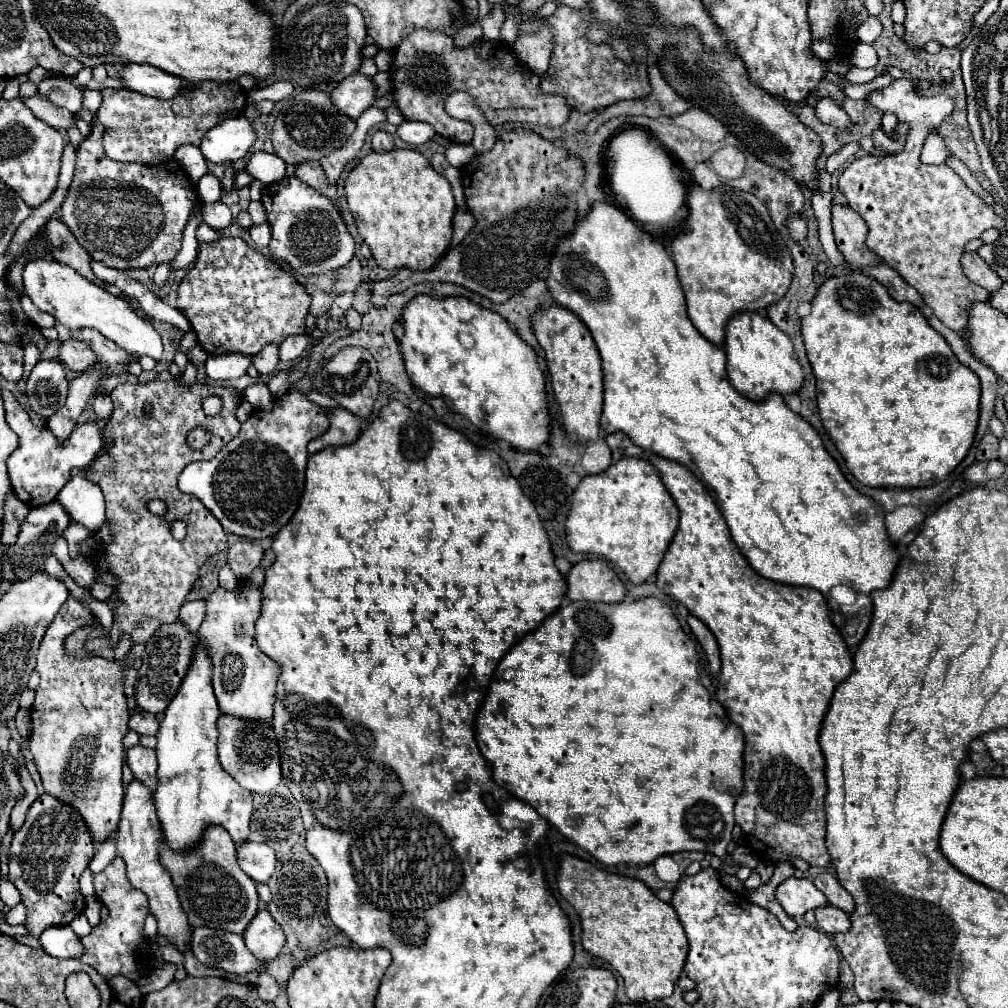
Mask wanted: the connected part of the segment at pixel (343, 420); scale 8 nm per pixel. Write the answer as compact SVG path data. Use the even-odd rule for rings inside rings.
M342 407L326 409L326 417L330 421L330 427L326 429L326 433L322 437L316 437L316 441L308 443L310 453L316 453L316 451L330 447L330 445L352 443L358 437L358 433L362 431L362 423L358 421L358 417L348 413Z

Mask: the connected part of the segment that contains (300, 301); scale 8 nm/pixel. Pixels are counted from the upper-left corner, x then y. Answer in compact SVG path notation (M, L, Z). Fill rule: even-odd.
M218 239L212 243L202 243L198 249L196 265L190 267L178 285L176 309L184 313L198 335L198 343L208 355L224 353L244 353L256 355L264 345L280 345L290 335L306 333L304 319L308 315L310 295L306 289L280 265L252 249L242 239Z

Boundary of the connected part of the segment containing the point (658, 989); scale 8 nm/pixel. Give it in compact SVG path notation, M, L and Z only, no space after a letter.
M558 855L558 863L560 863L560 873L558 873L560 895L574 907L574 911L580 917L584 949L592 953L594 957L604 959L606 963L612 965L612 969L620 973L626 985L626 995L632 1001L640 1001L640 999L650 1001L650 999L670 997L678 977L682 975L682 967L688 955L686 933L672 905L660 901L654 895L654 891L650 891L642 881L626 877L626 875L608 873L574 855Z

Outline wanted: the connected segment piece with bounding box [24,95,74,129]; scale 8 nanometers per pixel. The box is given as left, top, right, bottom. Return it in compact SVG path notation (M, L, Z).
M42 95L28 97L28 99L24 99L24 103L32 109L32 113L38 113L38 119L46 121L46 123L52 125L52 127L68 129L68 127L72 127L72 123L74 123L74 115L72 115L70 111L52 105L52 103L50 103L48 99L44 99Z

